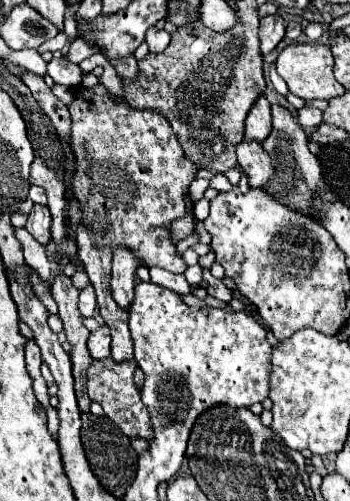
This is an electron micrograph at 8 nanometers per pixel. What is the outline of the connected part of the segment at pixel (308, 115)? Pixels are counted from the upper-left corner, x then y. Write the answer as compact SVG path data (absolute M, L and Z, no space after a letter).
M302 107L298 109L298 117L296 117L300 127L318 127L322 123L322 111L316 107Z

